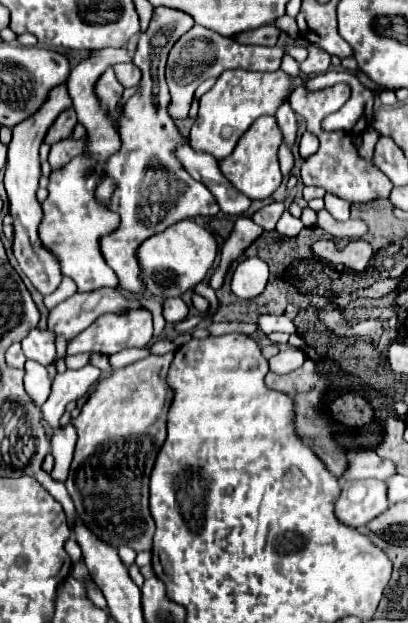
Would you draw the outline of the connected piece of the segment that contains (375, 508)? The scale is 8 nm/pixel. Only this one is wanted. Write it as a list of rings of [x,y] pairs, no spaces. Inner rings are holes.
[[[377,479],[365,481],[345,481],[341,495],[335,501],[337,519],[349,527],[363,527],[373,517],[383,513],[389,507],[385,495],[385,483]]]

